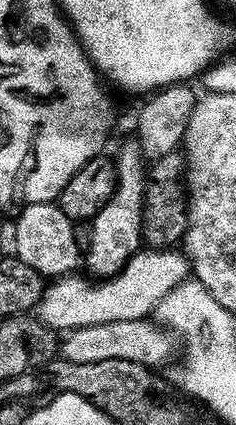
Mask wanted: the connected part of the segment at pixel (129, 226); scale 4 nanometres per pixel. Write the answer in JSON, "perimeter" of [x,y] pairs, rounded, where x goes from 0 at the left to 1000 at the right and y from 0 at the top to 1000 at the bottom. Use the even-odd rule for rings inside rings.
{"perimeter":[[[547,332],[547,339],[500,365],[487,365],[487,381],[496,388],[496,409],[479,433],[479,452],[453,473],[453,482],[436,482],[436,492],[419,492],[411,508],[377,525],[377,536],[386,539],[386,576],[369,576],[369,586],[352,593],[356,635],[364,628],[381,640],[360,638],[415,659],[466,656],[479,647],[504,645],[538,624],[542,609],[602,588],[606,581],[597,522],[606,520],[606,464],[614,461],[623,384],[597,362],[597,348],[564,332]]]}

